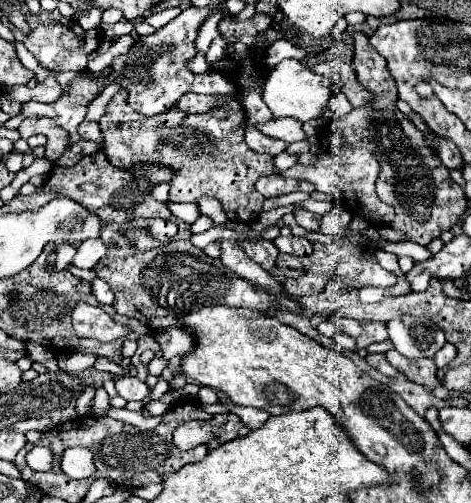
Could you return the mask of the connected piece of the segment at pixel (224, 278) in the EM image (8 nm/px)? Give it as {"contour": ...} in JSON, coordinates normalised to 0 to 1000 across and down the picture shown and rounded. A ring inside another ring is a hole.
{"contour":[[[289,435],[259,445],[231,443],[214,453],[212,473],[225,487],[225,507],[208,519],[200,539],[238,571],[246,586],[242,614],[255,626],[289,630],[293,638],[335,630],[365,638],[335,646],[382,650],[382,634],[391,626],[433,606],[522,610],[552,622],[565,622],[569,614],[594,614],[594,606],[586,606],[586,598],[577,598],[577,590],[569,590],[561,575],[535,575],[527,559],[510,559],[510,551],[488,547],[488,535],[480,535],[467,515],[442,511],[429,495],[412,491],[403,475],[361,479],[318,499],[282,499],[280,485],[263,471],[263,459],[293,451],[314,455],[314,463],[340,479],[357,479],[378,459],[374,443],[348,435]],[[238,485],[246,491],[236,491]]]}

